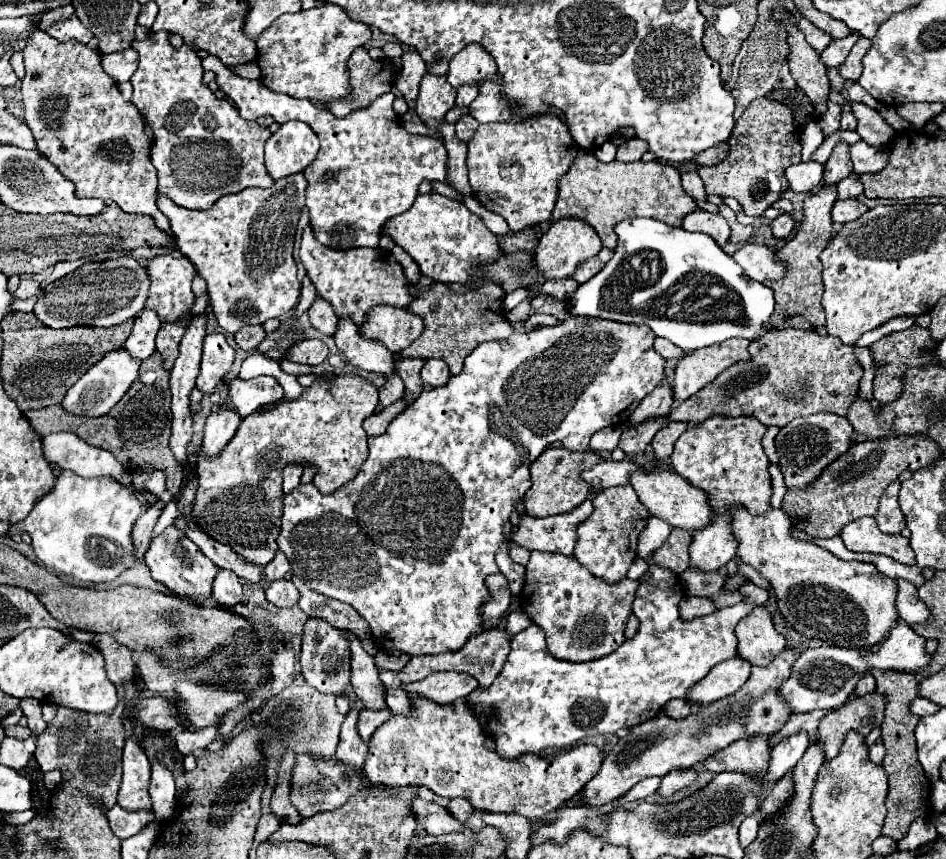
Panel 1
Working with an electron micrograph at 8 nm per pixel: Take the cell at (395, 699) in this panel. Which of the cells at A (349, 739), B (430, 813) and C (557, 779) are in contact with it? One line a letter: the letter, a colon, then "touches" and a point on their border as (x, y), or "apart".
A: apart
B: apart
C: touches (405, 714)

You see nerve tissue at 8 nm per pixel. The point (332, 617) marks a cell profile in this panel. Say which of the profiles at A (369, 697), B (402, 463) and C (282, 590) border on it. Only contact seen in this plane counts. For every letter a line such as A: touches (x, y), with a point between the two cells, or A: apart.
A: touches (352, 633)
B: touches (336, 600)
C: touches (296, 588)

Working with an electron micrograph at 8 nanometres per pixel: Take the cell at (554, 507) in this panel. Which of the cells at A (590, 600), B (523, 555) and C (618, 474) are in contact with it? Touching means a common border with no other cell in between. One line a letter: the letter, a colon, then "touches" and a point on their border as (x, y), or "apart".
A: apart
B: apart
C: touches (584, 471)

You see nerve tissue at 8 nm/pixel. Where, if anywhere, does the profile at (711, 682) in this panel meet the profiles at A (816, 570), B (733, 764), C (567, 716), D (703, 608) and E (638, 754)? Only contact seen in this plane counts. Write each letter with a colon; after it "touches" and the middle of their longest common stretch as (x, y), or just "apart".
A: apart
B: apart
C: touches (707, 673)
D: apart
E: touches (729, 694)

